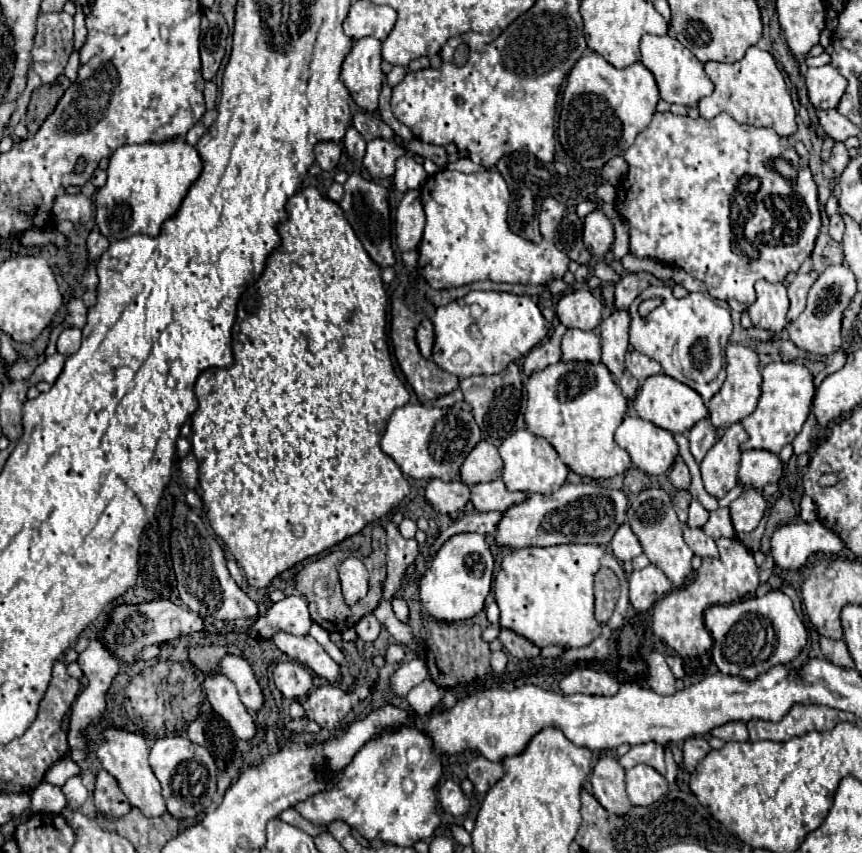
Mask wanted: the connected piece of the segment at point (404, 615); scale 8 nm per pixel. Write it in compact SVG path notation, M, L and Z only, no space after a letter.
M391 598L391 608L393 608L395 616L397 616L401 622L407 622L407 618L409 618L409 608L407 608L405 600L401 600L401 598Z

